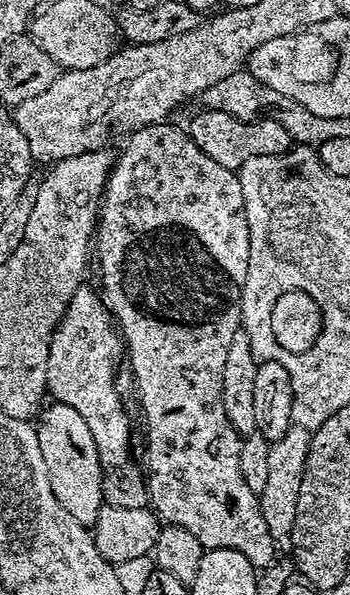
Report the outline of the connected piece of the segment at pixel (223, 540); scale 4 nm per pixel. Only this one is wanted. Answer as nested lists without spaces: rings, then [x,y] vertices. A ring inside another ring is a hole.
[[[173,121],[140,127],[125,141],[125,148],[121,156],[116,156],[115,166],[105,184],[99,222],[95,228],[95,259],[101,262],[101,283],[105,286],[103,298],[123,336],[136,394],[141,394],[144,434],[153,431],[153,447],[147,443],[143,447],[144,466],[153,463],[153,472],[148,475],[153,478],[148,506],[158,520],[170,527],[187,529],[187,533],[192,533],[208,550],[235,549],[243,553],[254,567],[264,569],[278,558],[278,544],[271,529],[267,529],[267,521],[263,521],[259,496],[251,493],[247,481],[243,481],[241,476],[240,442],[220,443],[221,423],[225,419],[221,396],[223,361],[227,361],[227,348],[241,326],[241,317],[239,304],[217,315],[217,311],[213,311],[213,307],[217,307],[213,299],[239,302],[241,287],[247,277],[250,242],[241,177],[237,171],[207,157],[207,153],[195,145],[188,130],[181,128],[180,131]],[[157,263],[189,263],[189,267],[173,267],[173,271],[185,271],[185,275],[181,275],[181,279],[177,279],[177,275],[169,279],[169,267],[157,267]],[[137,295],[145,295],[145,299],[169,299],[169,295],[209,299],[209,315],[205,315],[205,319],[189,315],[185,323],[161,323],[157,315],[149,315],[149,311],[141,315],[137,303],[129,303],[129,299],[137,299]],[[181,363],[209,363],[209,367],[181,367]]]

